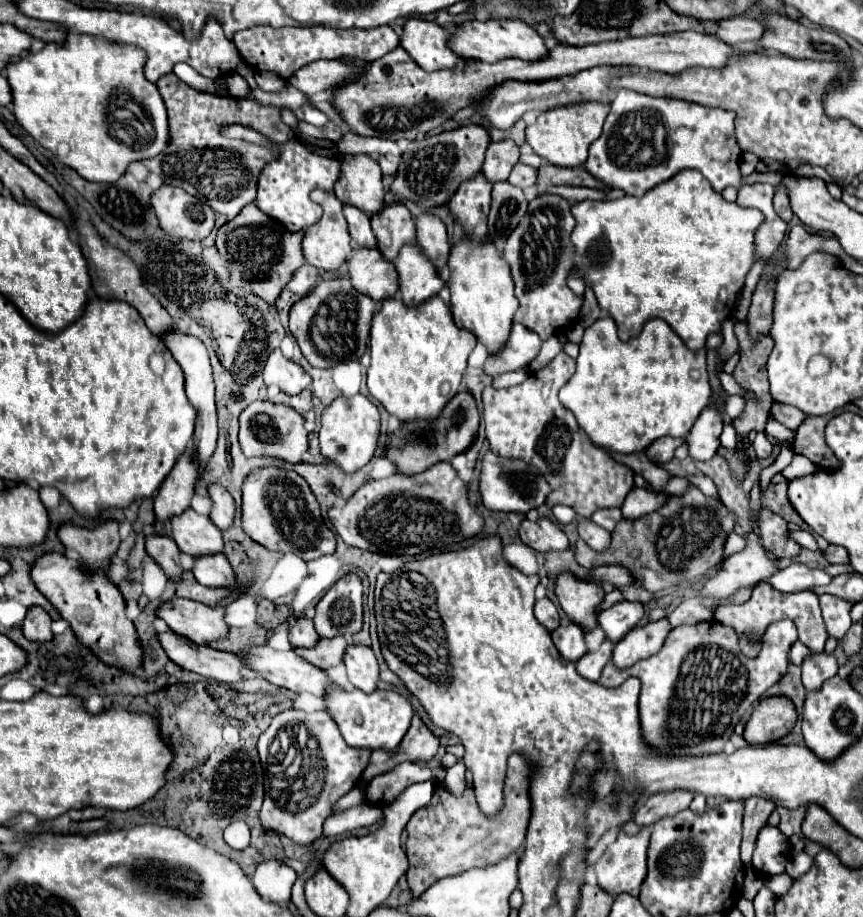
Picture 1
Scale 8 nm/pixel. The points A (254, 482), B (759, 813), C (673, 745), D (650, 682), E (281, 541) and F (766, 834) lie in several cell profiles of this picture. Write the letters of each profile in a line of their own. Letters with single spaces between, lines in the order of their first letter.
A E
B
C D
F

